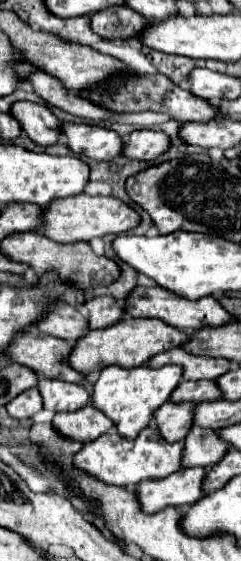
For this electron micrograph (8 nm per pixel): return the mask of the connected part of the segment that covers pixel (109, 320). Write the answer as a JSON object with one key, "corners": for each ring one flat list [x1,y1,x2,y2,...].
{"corners":[[111,296,89,298,85,300,85,308,89,312,89,328,107,328,123,314,123,306,117,306,115,298]]}

